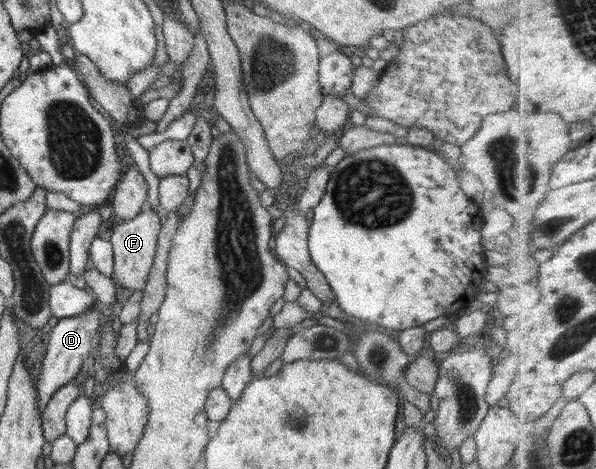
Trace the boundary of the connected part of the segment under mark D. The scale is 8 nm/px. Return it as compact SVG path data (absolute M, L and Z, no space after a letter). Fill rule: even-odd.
M97 304L94 308L90 308L88 312L84 312L84 314L59 319L54 327L49 328L50 341L48 342L48 350L46 350L42 366L40 366L40 376L36 378L34 384L34 387L36 387L37 410L40 414L45 412L52 394L58 388L71 383L79 374L84 360L90 353L95 352L94 346L96 346L100 334L99 316L100 310L98 310Z

